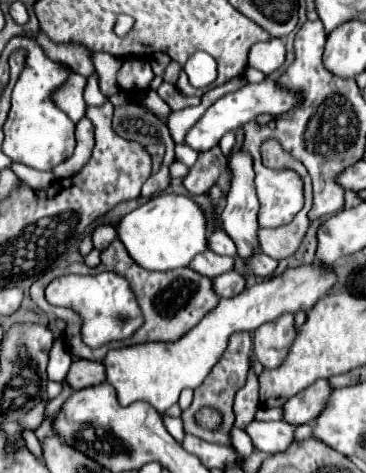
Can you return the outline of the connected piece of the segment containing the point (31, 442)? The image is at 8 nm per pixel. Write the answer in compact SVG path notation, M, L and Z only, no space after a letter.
M24 429L24 431L22 431L22 439L24 439L26 447L28 447L32 453L36 453L36 457L40 457L40 443L38 443L38 439L36 439L36 435L34 435L34 429Z

